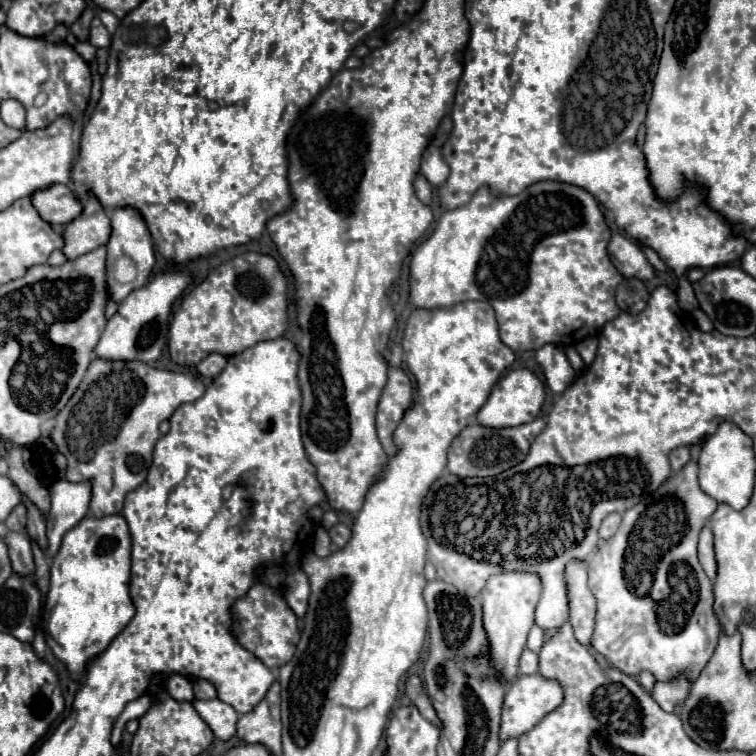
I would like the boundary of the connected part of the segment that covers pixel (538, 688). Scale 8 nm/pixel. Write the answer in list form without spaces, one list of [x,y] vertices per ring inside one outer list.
[[[531,674],[531,676],[517,676],[507,694],[505,694],[505,702],[503,702],[503,722],[501,722],[501,740],[507,738],[517,738],[525,732],[529,732],[545,714],[553,712],[555,708],[559,708],[563,704],[563,686],[559,680],[551,680],[551,678],[543,678],[541,674]]]

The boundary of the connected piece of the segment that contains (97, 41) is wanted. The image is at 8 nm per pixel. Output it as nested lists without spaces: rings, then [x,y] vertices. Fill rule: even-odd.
[[[95,16],[93,22],[91,22],[89,42],[91,42],[95,48],[109,48],[109,44],[111,44],[111,36],[109,36],[107,28],[103,26],[103,22],[99,20],[99,16]]]

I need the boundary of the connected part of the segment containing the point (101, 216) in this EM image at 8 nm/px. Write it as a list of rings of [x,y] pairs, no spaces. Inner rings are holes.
[[[89,192],[81,218],[75,218],[65,226],[63,252],[67,258],[83,256],[99,246],[105,246],[109,242],[109,236],[111,220],[101,202],[95,198],[95,194]]]

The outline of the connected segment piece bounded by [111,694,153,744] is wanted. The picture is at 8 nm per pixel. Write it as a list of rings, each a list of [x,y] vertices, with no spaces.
[[[147,694],[141,696],[141,698],[137,698],[137,700],[133,700],[133,702],[129,702],[127,708],[123,710],[123,714],[119,716],[117,724],[115,724],[115,730],[113,730],[111,742],[117,744],[117,742],[121,740],[121,732],[123,732],[123,728],[125,728],[125,724],[127,724],[129,720],[133,720],[133,718],[141,718],[141,716],[145,714],[145,710],[147,710],[151,704],[153,704],[153,702],[151,702],[151,698],[149,698]]]

